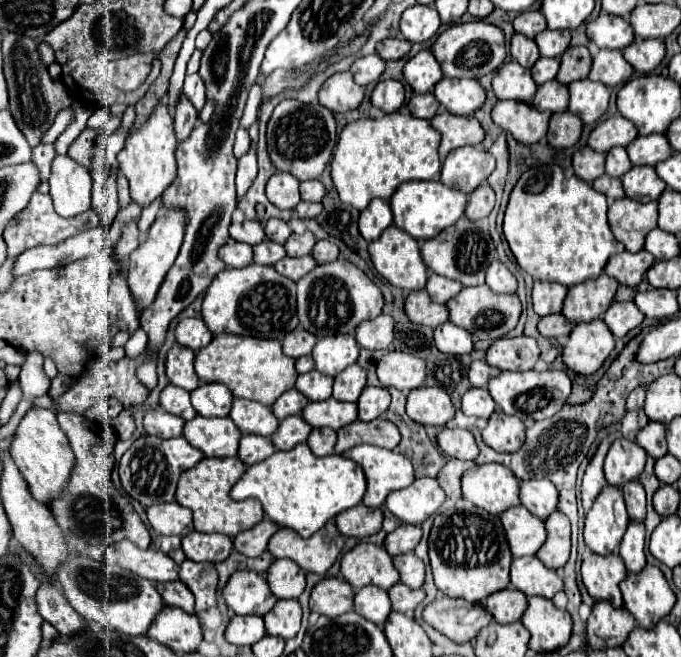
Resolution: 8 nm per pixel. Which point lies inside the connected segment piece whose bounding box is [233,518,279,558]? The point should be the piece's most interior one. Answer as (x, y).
(251, 543)

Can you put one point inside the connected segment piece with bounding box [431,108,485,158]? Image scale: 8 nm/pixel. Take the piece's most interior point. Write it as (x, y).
(456, 131)

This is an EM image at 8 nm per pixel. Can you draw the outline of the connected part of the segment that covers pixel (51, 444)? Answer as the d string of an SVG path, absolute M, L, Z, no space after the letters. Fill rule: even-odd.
M47 408L27 410L27 414L21 418L21 422L13 434L9 452L11 452L11 458L15 460L15 464L19 466L19 472L27 480L33 498L43 504L49 504L53 498L57 498L61 494L61 490L67 484L69 472L75 464L73 450L57 424L55 412L47 410Z

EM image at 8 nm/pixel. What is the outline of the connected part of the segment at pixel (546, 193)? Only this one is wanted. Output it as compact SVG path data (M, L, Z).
M557 164L537 166L521 174L519 182L515 184L509 196L509 204L505 210L505 222L503 222L503 234L521 270L531 274L535 280L559 282L563 286L573 286L587 278L597 278L603 272L609 256L625 250L625 246L615 240L609 228L607 198L595 192L591 184L583 182L581 178L565 176L563 168Z

